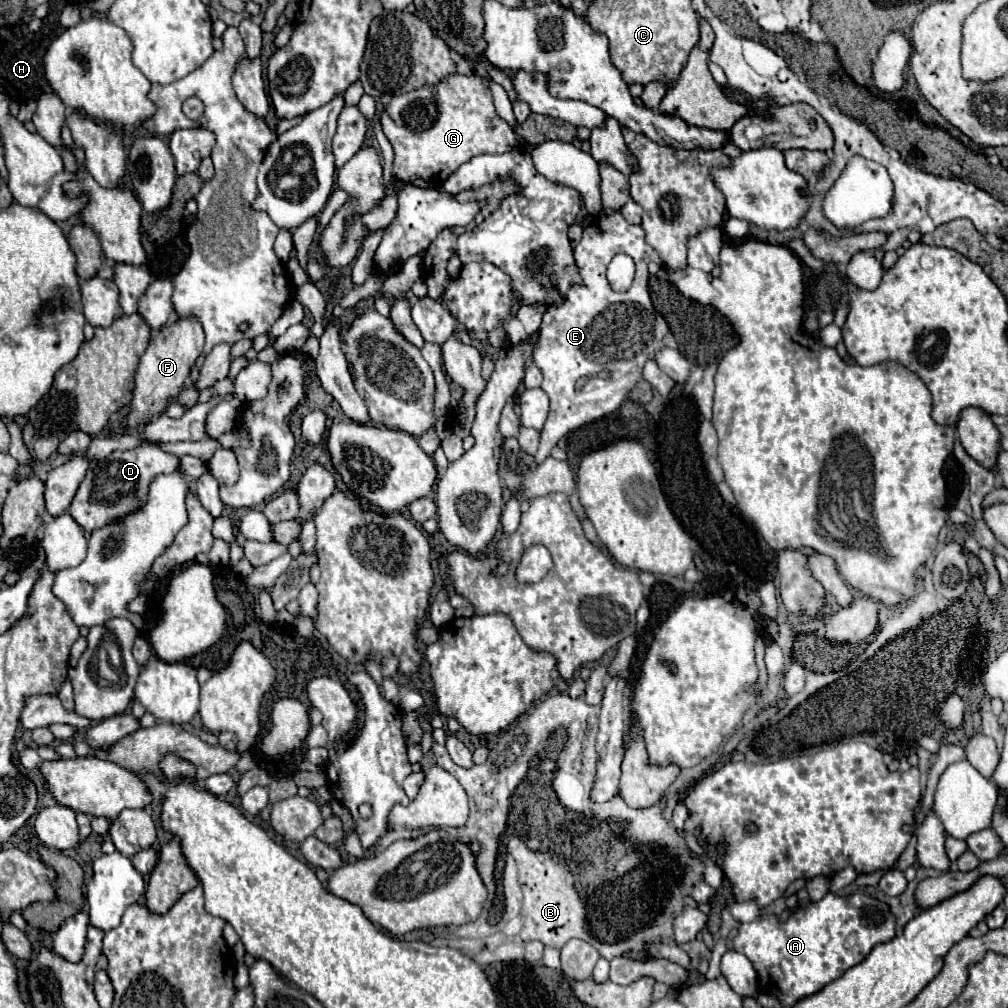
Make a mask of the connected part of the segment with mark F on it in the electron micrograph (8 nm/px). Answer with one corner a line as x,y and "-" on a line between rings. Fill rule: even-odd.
180,317
172,323
166,323
160,331
156,331
150,339
146,353
140,357
140,365
136,371
136,389
132,397
132,411
124,421
124,427
136,429
148,423
152,417
160,415
168,401
174,401
176,395
184,389
184,383
190,375
190,369
200,355
204,345
204,331
198,317

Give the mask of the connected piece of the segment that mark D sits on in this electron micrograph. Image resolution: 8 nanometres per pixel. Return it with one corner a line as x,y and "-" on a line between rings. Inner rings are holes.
148,441
130,451
112,451
104,461
90,463
90,469
76,491
68,513
86,533
92,533
142,509
148,501
150,483
154,481
154,477
174,471
182,471
180,457
166,453
158,443

